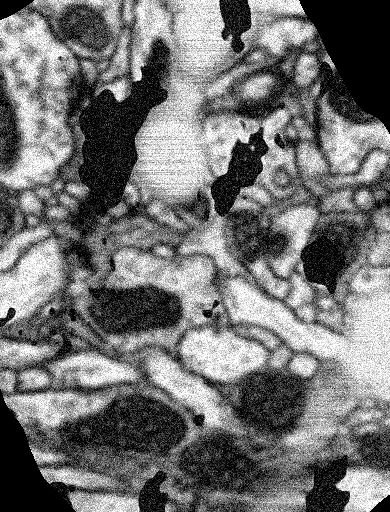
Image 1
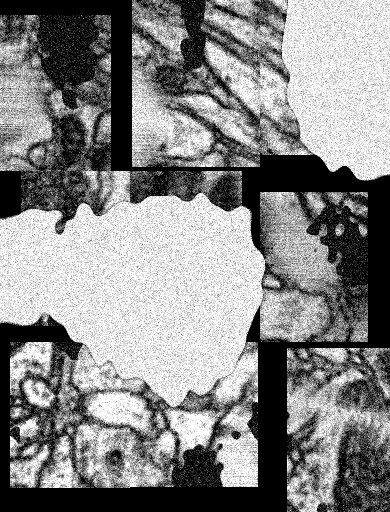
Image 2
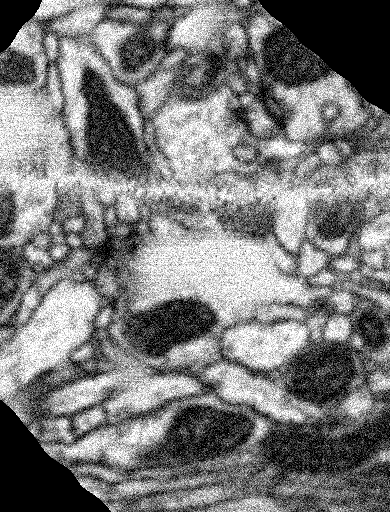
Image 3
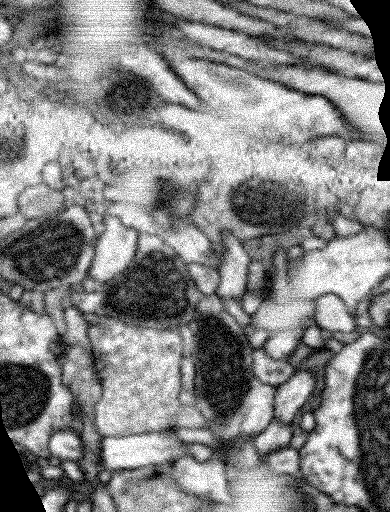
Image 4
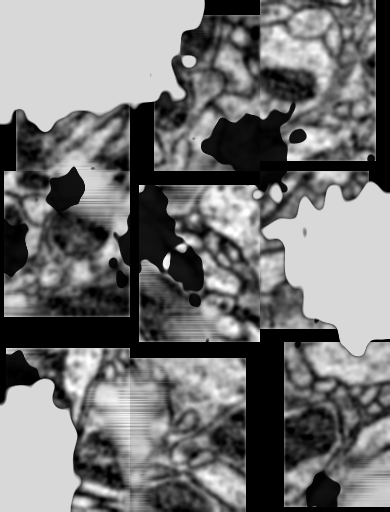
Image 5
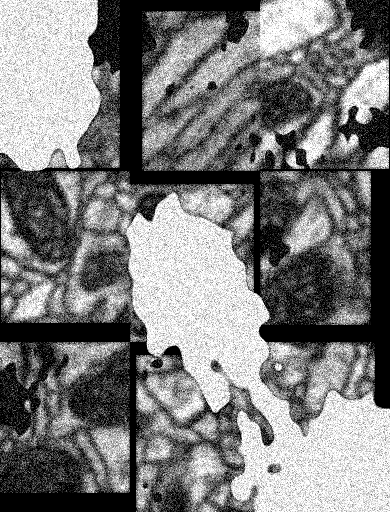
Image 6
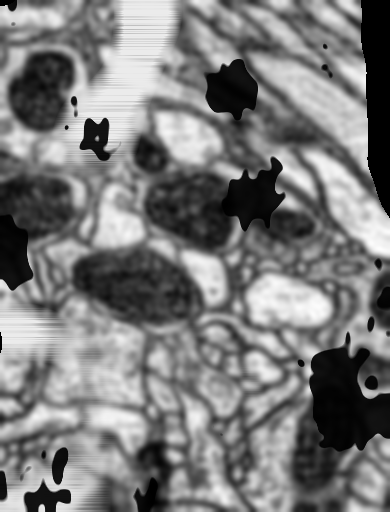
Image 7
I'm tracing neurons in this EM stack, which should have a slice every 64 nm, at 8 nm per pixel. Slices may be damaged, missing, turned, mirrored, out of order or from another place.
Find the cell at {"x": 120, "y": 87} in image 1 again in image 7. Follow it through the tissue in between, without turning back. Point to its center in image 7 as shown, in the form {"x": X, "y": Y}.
{"x": 255, "y": 407}

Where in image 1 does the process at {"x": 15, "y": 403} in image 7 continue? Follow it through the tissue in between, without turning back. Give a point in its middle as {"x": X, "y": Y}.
{"x": 307, "y": 71}

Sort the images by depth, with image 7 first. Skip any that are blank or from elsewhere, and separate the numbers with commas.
7, 6, 2, 4, 5, 3, 1

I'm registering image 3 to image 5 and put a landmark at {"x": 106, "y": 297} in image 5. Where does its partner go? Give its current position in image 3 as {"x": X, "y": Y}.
{"x": 359, "y": 439}

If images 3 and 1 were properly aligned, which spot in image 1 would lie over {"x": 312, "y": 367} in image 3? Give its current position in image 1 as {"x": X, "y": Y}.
{"x": 265, "y": 393}

